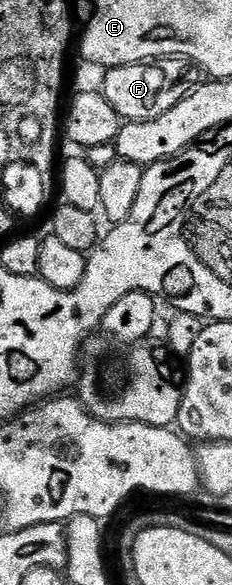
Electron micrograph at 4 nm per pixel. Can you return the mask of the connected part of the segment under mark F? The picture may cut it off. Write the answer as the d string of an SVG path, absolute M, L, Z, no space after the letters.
M163 58L140 64L125 64L105 69L100 91L116 110L119 121L144 122L168 114L176 102L180 102L199 83L200 76L187 61L181 58Z

